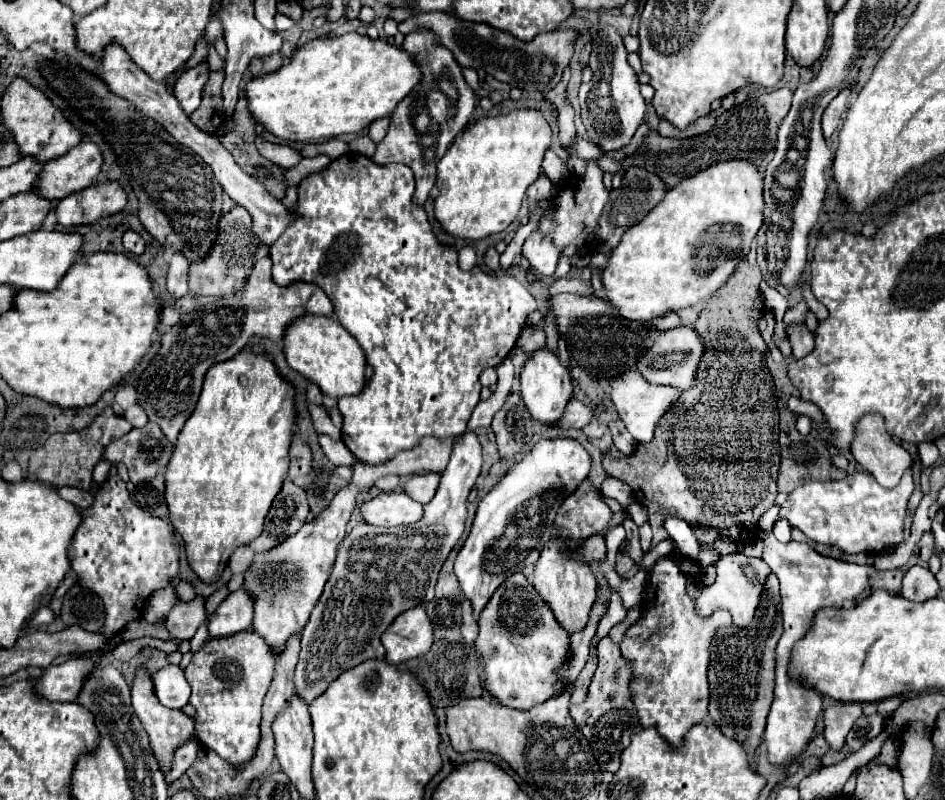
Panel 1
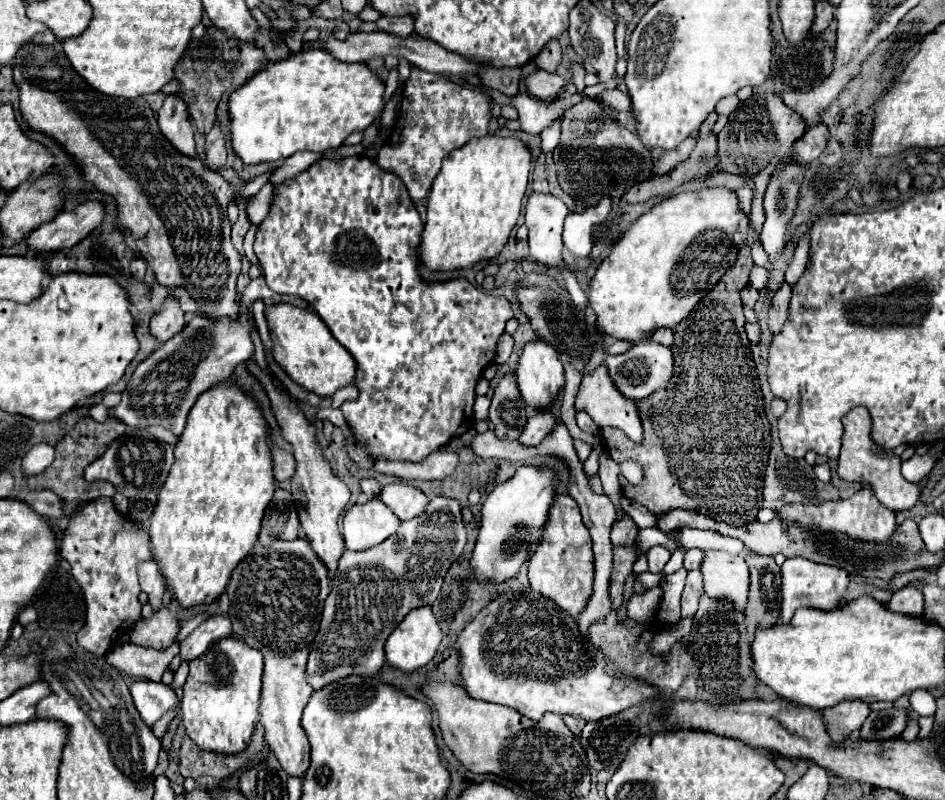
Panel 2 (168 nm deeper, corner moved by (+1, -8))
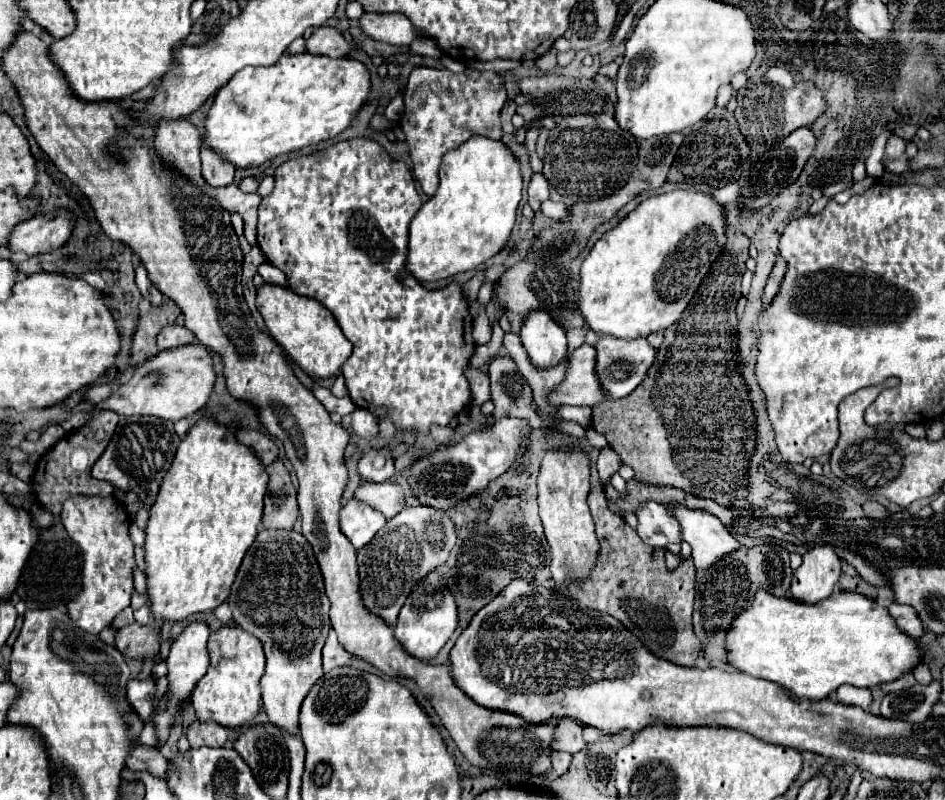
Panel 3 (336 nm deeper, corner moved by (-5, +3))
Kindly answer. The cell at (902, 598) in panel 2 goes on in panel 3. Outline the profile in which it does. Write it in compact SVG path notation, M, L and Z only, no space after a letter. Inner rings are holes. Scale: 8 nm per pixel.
M892 602L892 604L888 606L888 612L890 612L890 616L894 618L896 626L898 626L906 636L910 636L910 638L914 638L914 640L918 640L918 638L922 636L922 622L920 622L918 614L914 612L914 608Z

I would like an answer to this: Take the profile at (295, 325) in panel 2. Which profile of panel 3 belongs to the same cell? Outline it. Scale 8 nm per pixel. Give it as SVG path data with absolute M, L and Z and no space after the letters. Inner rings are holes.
M262 284L256 292L256 308L264 318L270 336L284 348L284 352L312 378L328 378L340 372L344 360L352 352L334 316L314 298L298 296L286 286Z

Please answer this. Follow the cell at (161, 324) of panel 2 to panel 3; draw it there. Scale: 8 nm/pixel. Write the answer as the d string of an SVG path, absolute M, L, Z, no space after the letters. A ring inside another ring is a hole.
M178 324L170 326L170 328L162 328L162 332L158 334L158 350L170 350L170 348L178 348L178 346L186 346L186 344L194 344L194 334Z

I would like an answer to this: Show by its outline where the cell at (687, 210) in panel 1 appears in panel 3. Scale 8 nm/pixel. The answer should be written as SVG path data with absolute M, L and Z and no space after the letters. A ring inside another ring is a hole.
M672 190L642 200L624 220L620 220L594 244L594 248L582 262L578 308L588 328L596 334L636 340L672 326L686 310L716 256L722 252L726 242L724 226L726 218L720 204L700 192Z

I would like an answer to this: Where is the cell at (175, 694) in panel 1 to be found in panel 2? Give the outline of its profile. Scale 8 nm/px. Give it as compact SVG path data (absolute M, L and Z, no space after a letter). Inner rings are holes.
M136 681L130 691L136 709L148 727L152 727L158 719L162 719L162 715L180 705L180 697L174 693L174 689L162 681Z

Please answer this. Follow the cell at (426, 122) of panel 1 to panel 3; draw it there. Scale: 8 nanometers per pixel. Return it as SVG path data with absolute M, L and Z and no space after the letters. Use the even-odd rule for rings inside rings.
M434 68L412 70L404 94L406 110L400 128L406 134L406 144L410 148L410 158L414 164L414 176L426 196L434 196L438 190L438 168L442 156L448 150L462 146L472 136L486 136L490 140L502 138L500 112L506 100L506 88L502 86L502 78L496 72L464 70L462 74L454 74L450 70Z

